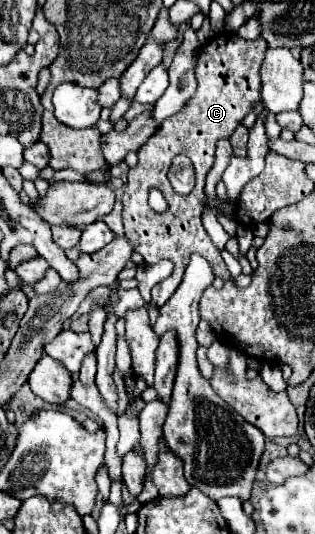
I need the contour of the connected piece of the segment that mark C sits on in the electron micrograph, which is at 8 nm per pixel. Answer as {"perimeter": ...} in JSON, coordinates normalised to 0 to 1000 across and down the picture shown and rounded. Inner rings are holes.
{"perimeter":[[[708,60],[708,64],[689,64],[676,67],[638,94],[632,101],[632,112],[619,120],[619,150],[625,150],[625,169],[613,176],[613,184],[537,225],[524,225],[511,232],[511,240],[467,262],[460,273],[448,273],[441,281],[441,303],[435,311],[422,311],[410,318],[410,341],[403,341],[403,352],[397,352],[397,363],[390,363],[390,419],[397,419],[397,438],[410,446],[422,446],[422,453],[435,453],[435,472],[460,483],[460,487],[543,487],[556,494],[556,506],[537,521],[524,521],[517,528],[505,528],[486,543],[479,543],[479,554],[486,554],[486,566],[498,573],[517,573],[543,554],[549,547],[562,543],[562,536],[575,532],[575,521],[581,521],[581,509],[587,509],[587,498],[600,494],[600,479],[613,472],[632,472],[632,476],[651,476],[663,483],[663,491],[676,491],[676,506],[683,506],[683,517],[708,521],[708,524],[727,524],[727,506],[714,498],[714,491],[702,481],[702,474],[692,464],[676,457],[663,440],[644,427],[638,397],[651,390],[651,378],[657,378],[657,367],[651,367],[651,330],[657,330],[663,318],[670,318],[670,307],[676,307],[676,285],[683,285],[683,270],[689,262],[702,258],[727,258],[771,225],[771,215],[781,215],[797,202],[810,202],[822,191],[829,191],[829,150],[822,150],[822,124],[829,124],[829,109],[841,105],[841,94],[848,94],[848,79],[835,71],[816,71],[816,75],[778,75],[740,60]],[[562,288],[587,288],[613,300],[613,311],[619,311],[619,333],[625,333],[625,345],[619,352],[594,363],[594,367],[575,367],[549,356],[549,348],[537,345],[537,333],[530,333],[530,322],[537,322],[537,307],[543,300],[562,292]],[[473,352],[505,352],[517,360],[517,367],[530,371],[537,378],[537,390],[530,397],[517,401],[498,401],[473,390],[467,382],[467,360]]]}

